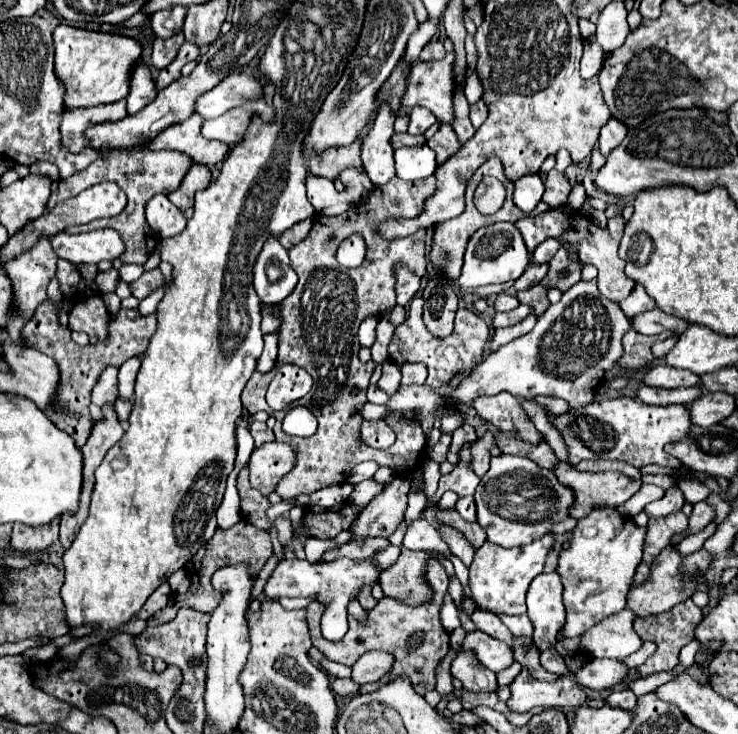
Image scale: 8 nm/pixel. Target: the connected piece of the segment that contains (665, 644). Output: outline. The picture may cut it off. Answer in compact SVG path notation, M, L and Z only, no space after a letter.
M686 599L684 603L678 603L674 609L666 611L666 613L660 613L660 615L654 615L654 617L640 617L634 621L634 631L642 637L642 641L656 641L658 643L658 649L656 653L644 663L638 667L638 671L646 677L646 675L652 675L652 673L658 673L658 671L672 671L674 665L678 663L678 653L684 645L688 645L692 639L694 639L694 629L696 625L702 621L702 611L700 607L696 607L692 603L692 599Z

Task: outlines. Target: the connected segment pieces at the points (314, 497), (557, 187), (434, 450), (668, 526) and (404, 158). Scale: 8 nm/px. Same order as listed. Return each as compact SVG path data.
M344 482L318 490L311 495L299 495L294 500L297 506L311 507L318 505L327 509L348 500L352 491L353 485Z
M550 171L546 175L546 193L542 197L542 201L550 207L550 209L558 209L558 207L564 207L566 201L568 201L568 195L570 195L570 183L568 183L568 177L564 173L558 173L558 171Z
M442 434L440 440L433 447L429 446L429 451L427 450L430 459L437 463L445 461L451 442L452 434Z
M682 511L672 513L670 517L664 517L664 519L650 519L648 521L646 545L644 545L642 561L640 561L636 575L634 575L634 587L638 587L648 579L652 561L660 555L660 551L664 547L670 545L672 537L686 527L688 527L688 517Z
M428 145L402 147L394 153L394 161L396 161L396 175L406 181L430 177L436 169L434 151L430 151Z

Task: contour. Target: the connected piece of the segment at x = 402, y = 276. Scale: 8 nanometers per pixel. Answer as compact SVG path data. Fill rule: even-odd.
M396 265L396 277L398 277L398 283L396 283L396 293L398 293L398 305L406 307L418 293L420 289L420 277L410 273L404 265Z

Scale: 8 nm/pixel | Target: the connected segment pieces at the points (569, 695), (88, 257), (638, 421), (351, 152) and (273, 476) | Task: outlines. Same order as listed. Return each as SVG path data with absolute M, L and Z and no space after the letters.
M522 667L520 675L510 683L510 699L508 709L514 713L528 713L534 707L580 707L588 703L582 687L572 677L560 677L554 683L534 679L526 667Z
M110 227L78 235L58 233L58 237L50 239L50 243L58 257L78 265L114 261L124 253L124 243L120 233Z
M632 397L596 401L586 409L570 409L568 413L556 417L556 429L570 449L570 465L576 465L584 459L618 459L634 467L656 463L674 471L688 471L682 461L664 451L664 445L684 439L690 433L690 427L692 419L686 405L650 407Z
M368 127L362 131L362 135L358 137L358 141L354 141L354 145L348 145L348 147L334 147L334 149L328 149L326 153L310 159L308 163L308 171L312 175L320 175L320 177L328 177L328 179L336 179L338 173L346 167L360 167L362 161L360 161L360 143L362 143L362 137L368 133Z
M270 441L252 451L248 461L250 485L262 495L270 495L286 471L294 467L294 451L286 443Z

